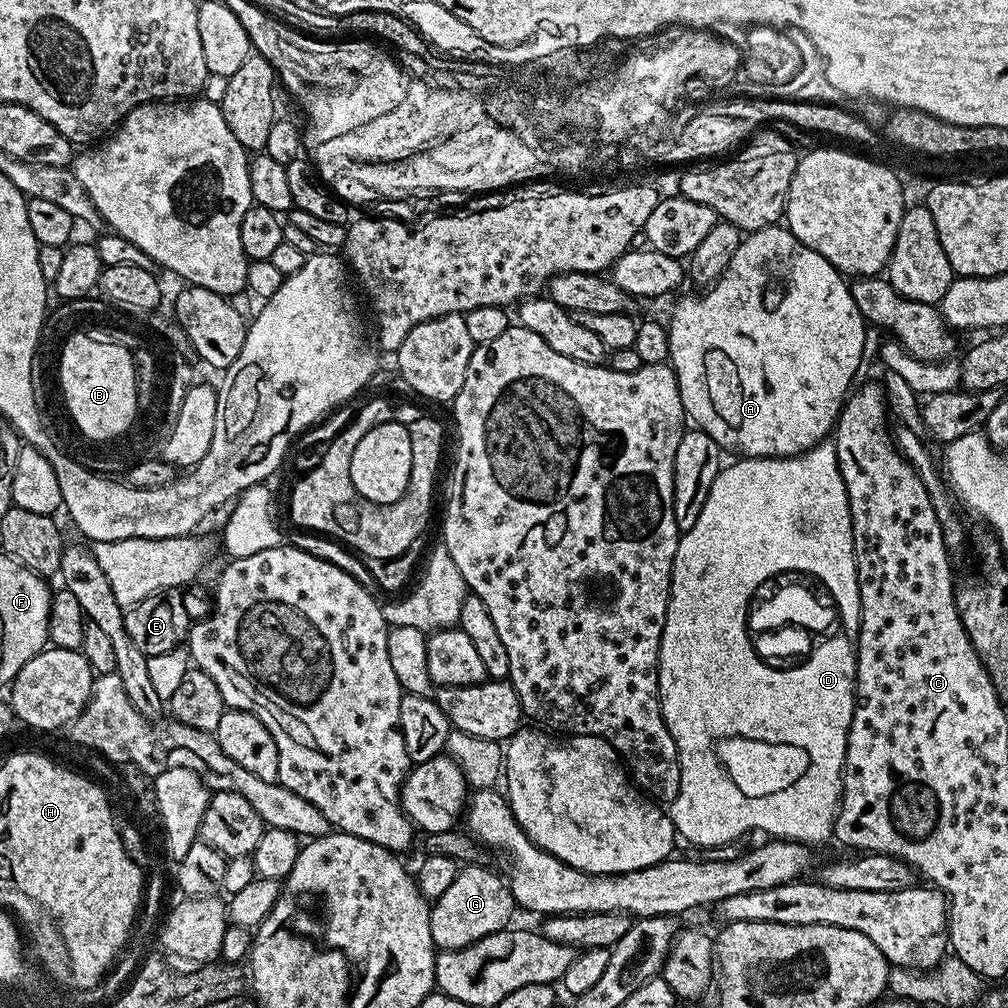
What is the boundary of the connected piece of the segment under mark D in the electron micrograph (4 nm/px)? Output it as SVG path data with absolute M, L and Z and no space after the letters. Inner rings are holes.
M835 443L815 444L809 452L801 456L754 456L737 459L737 464L721 467L718 478L714 478L714 486L710 486L710 494L706 494L706 506L702 506L702 514L698 514L698 522L681 535L678 550L672 563L672 590L668 594L668 613L666 626L662 630L660 643L660 709L664 715L664 725L676 743L676 758L680 761L680 793L670 805L672 825L677 833L684 836L692 844L700 848L716 848L719 844L728 844L747 832L765 832L765 837L778 840L797 840L799 844L817 846L823 840L832 840L836 812L840 808L840 796L844 792L844 763L848 749L848 731L852 715L856 709L856 649L846 634L856 636L860 633L860 604L851 602L816 602L822 608L830 610L836 620L830 620L828 628L832 630L832 640L822 634L818 628L808 626L808 622L798 622L796 618L774 618L776 604L772 598L766 598L766 590L762 587L768 572L776 568L812 568L812 572L820 572L832 589L842 593L846 598L859 597L858 574L856 573L856 551L852 537L852 515L848 491L842 482L840 463L836 457ZM760 608L768 608L766 616L768 626L754 626L754 612Z

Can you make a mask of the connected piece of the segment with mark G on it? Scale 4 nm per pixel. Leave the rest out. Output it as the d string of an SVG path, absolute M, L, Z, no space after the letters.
M464 866L457 871L454 882L446 894L439 896L431 905L431 938L441 951L462 949L490 933L503 931L513 923L512 911L518 905L512 897L511 887L496 872L481 866Z

